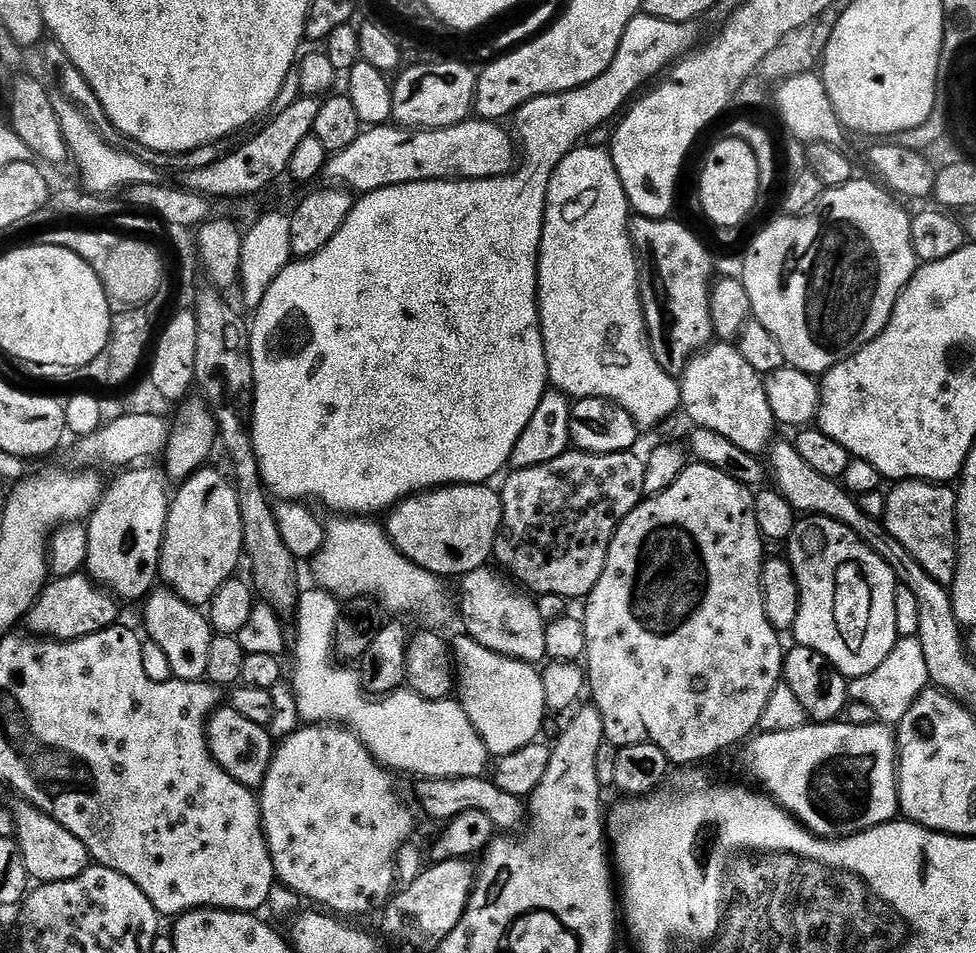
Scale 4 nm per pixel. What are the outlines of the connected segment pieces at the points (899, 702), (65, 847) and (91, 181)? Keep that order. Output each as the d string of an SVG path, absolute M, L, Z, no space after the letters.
M906 636L897 639L894 650L874 670L865 676L857 676L849 683L848 694L853 701L865 704L873 712L877 721L883 722L889 726L899 725L902 718L912 706L914 706L918 697L930 687L928 671L926 670L926 654L922 654L922 646L919 640L914 636Z
M20 802L20 805L13 807L11 811L16 820L14 839L20 844L22 860L33 881L40 884L66 882L78 878L90 867L88 848L82 846L82 842L78 842L78 838L74 838L74 834L66 830L66 826L27 802Z
M60 98L55 101L55 106L58 122L61 123L62 132L71 152L71 159L80 167L80 172L84 175L83 187L89 193L116 194L114 192L119 188L127 190L143 184L157 183L157 169L104 142L98 130L84 117L74 103Z

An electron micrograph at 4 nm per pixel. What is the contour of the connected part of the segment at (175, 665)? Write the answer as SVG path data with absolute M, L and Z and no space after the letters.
M171 590L160 591L153 591L143 605L147 639L162 646L166 658L170 658L170 670L175 679L204 680L206 662L210 659L210 646L214 635L211 623L197 605L186 603L178 593Z

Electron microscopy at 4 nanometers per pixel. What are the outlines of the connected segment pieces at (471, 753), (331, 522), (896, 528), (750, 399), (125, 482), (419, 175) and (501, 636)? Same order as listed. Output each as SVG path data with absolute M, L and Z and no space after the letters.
M302 634L302 638L294 638L294 648L296 648L296 670L291 671L290 680L292 676L292 696L296 699L296 712L301 716L303 723L308 726L316 726L321 722L327 722L332 726L343 726L349 728L351 732L355 732L356 736L362 741L370 750L370 754L383 764L385 768L391 770L393 773L401 774L400 772L409 772L412 776L420 776L424 780L462 780L470 778L471 776L484 776L487 773L488 761L490 755L482 738L479 736L478 730L470 722L470 718L466 716L466 712L460 707L455 699L449 698L446 700L427 700L422 698L417 692L411 690L397 690L383 698L376 698L370 695L367 688L364 686L361 673L356 672L340 672L340 668L336 665L338 663L338 655L336 652L336 642L328 640L328 634Z
M334 514L330 516L330 519L326 518L324 544L312 560L315 583L342 602L351 602L360 597L371 597L382 602L389 613L416 614L430 623L427 624L430 626L435 625L432 624L434 622L448 621L452 614L455 615L456 608L453 599L451 602L449 596L440 590L439 577L430 571L422 570L416 563L410 562L394 547L392 540L388 537L387 529L383 525L378 526L376 522L367 517L343 514Z
M906 480L897 483L893 488L896 489L887 493L888 501L882 521L884 527L887 528L890 535L898 538L898 542L902 542L902 546L906 546L906 550L910 550L910 554L914 554L914 558L920 563L922 570L926 570L926 574L930 574L930 578L934 578L934 582L951 586L956 581L956 567L960 553L960 547L956 545L957 493L953 489L951 492L951 487L933 484L927 480Z
M716 342L707 350L695 355L684 369L684 375L679 381L680 402L683 415L688 415L695 427L714 430L714 434L722 434L722 438L730 438L734 446L742 446L742 450L753 454L760 454L773 443L772 435L778 431L774 414L770 410L770 398L766 398L764 389L765 377L742 358L739 347L732 342Z
M132 466L121 471L86 521L87 575L120 602L143 601L160 580L160 551L170 507L170 481L163 467L148 467L152 466Z
M469 118L453 128L413 130L399 126L369 127L361 131L348 149L335 153L329 159L324 167L323 179L328 180L329 185L356 194L367 194L423 180L490 180L509 175L517 164L517 145L516 148L512 145L504 126L490 120Z
M493 567L479 568L461 579L458 612L460 616L462 614L465 633L488 650L535 666L539 665L540 661L543 663L547 659L547 623L538 614L535 601L523 591L518 592L507 575L491 568Z

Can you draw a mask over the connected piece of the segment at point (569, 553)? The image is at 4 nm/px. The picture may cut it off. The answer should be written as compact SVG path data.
M569 450L554 458L554 462L509 471L508 481L500 492L504 513L500 533L496 535L495 563L513 581L521 580L529 593L563 596L569 602L575 602L579 596L580 599L588 597L602 578L608 561L608 551L621 522L645 499L645 461L641 457L639 460L636 455L635 451L594 454Z

